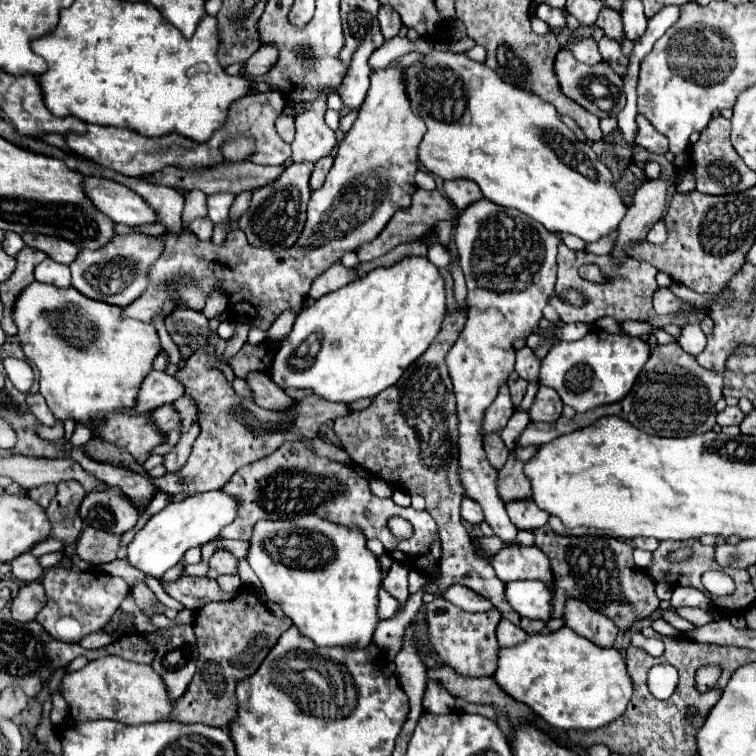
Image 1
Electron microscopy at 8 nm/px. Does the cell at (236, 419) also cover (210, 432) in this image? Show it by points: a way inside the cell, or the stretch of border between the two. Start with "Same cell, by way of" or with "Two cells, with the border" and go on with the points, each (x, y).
Same cell, by way of (225, 431)

